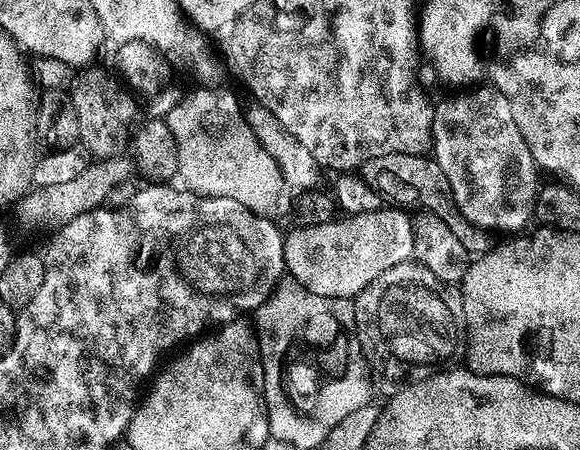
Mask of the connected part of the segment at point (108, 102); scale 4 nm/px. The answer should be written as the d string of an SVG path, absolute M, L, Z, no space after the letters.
M97 68L86 69L82 73L86 74L82 78L80 75L79 81L71 90L75 112L79 116L80 145L88 150L94 159L119 158L130 149L139 126L136 102L138 99L112 73L104 74L101 70L93 69Z

